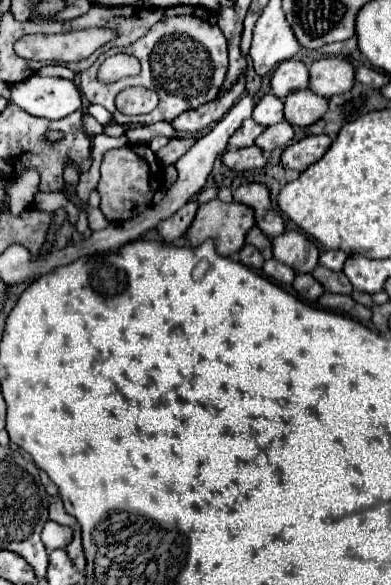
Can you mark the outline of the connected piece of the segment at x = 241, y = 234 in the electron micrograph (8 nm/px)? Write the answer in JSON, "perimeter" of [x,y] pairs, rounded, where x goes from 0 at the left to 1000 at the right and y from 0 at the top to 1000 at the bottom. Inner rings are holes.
{"perimeter":[[[542,342],[532,349],[512,349],[512,356],[501,362],[501,373],[486,383],[486,390],[476,393],[471,407],[476,407],[481,421],[506,421],[522,410],[542,407],[552,424],[558,424],[558,434],[593,438],[593,434],[604,434],[624,421],[629,397],[645,386],[650,386],[650,362],[639,356],[629,356],[624,349],[609,349],[609,345],[578,349],[578,345],[563,345],[563,342]]]}

